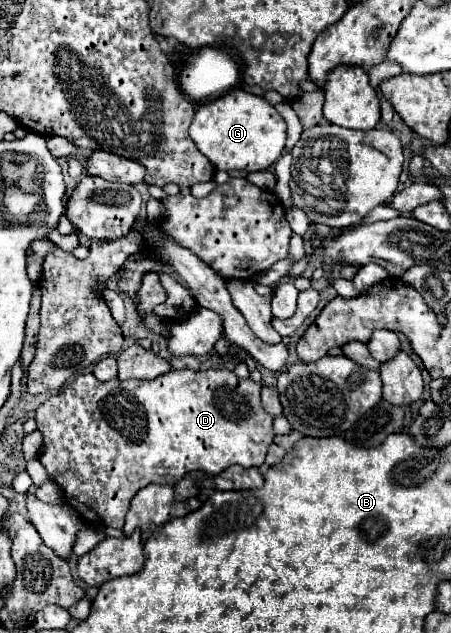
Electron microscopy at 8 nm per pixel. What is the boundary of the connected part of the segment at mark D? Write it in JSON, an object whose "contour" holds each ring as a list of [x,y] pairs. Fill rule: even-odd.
{"contour":[[[171,369],[153,381],[111,379],[99,383],[91,373],[77,377],[59,395],[49,397],[37,411],[37,429],[43,435],[43,449],[37,457],[63,493],[63,499],[87,523],[121,529],[131,499],[149,483],[175,485],[185,473],[201,469],[219,475],[231,465],[261,467],[275,437],[273,417],[261,405],[261,387],[251,379],[239,379],[229,369]]]}

